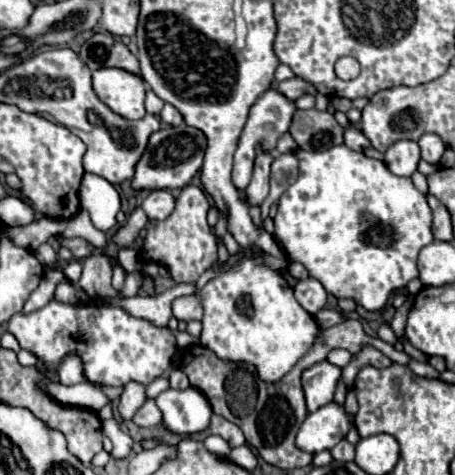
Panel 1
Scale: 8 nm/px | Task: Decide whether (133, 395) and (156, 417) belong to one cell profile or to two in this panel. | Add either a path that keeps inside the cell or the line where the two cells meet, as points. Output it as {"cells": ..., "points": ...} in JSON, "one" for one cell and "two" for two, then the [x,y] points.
{"cells":"two","points":[[132,421],[133,417],[135,416],[135,413],[137,413],[137,411],[139,411],[139,409],[143,407],[145,401],[148,398]]}

